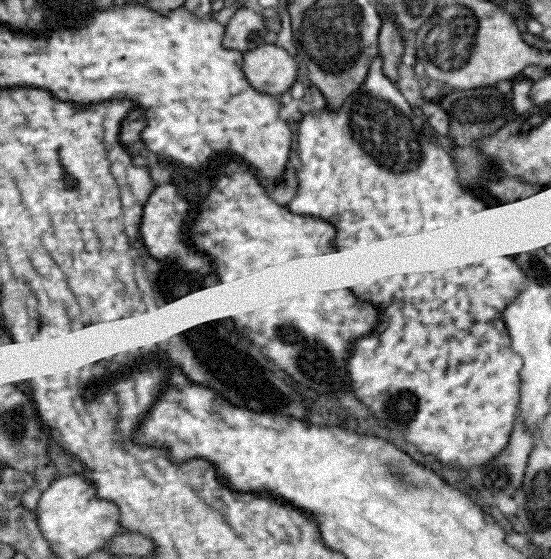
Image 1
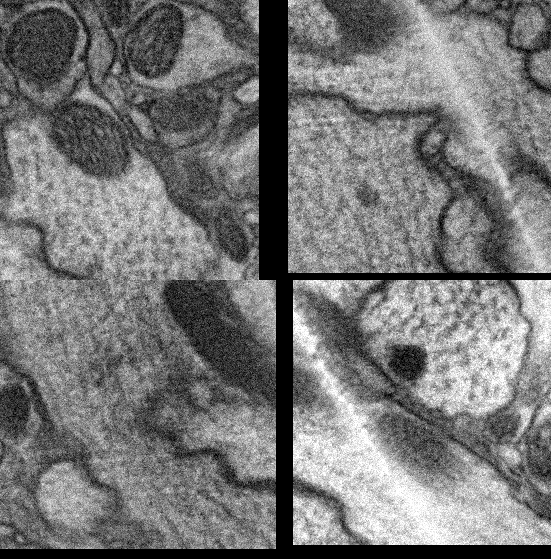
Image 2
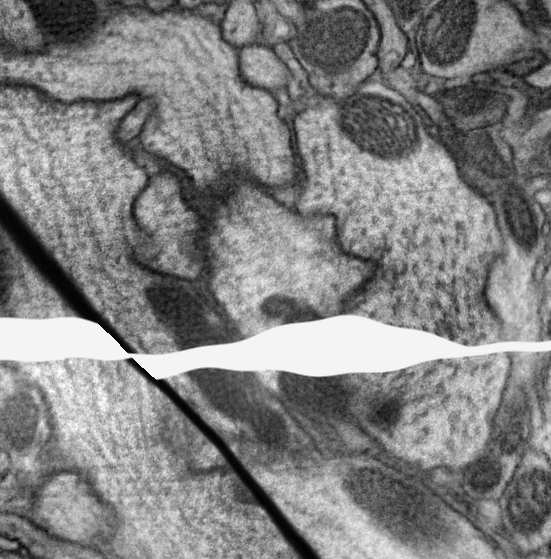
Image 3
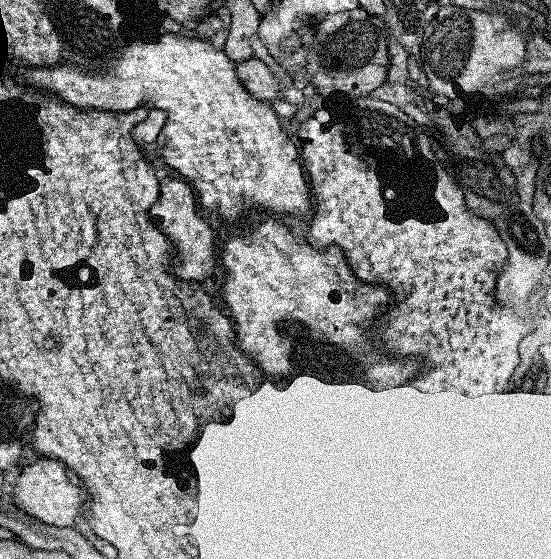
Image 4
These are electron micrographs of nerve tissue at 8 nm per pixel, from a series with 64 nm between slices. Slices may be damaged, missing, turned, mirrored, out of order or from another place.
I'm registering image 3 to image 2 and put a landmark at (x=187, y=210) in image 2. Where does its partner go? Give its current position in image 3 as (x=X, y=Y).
(x=477, y=190)

